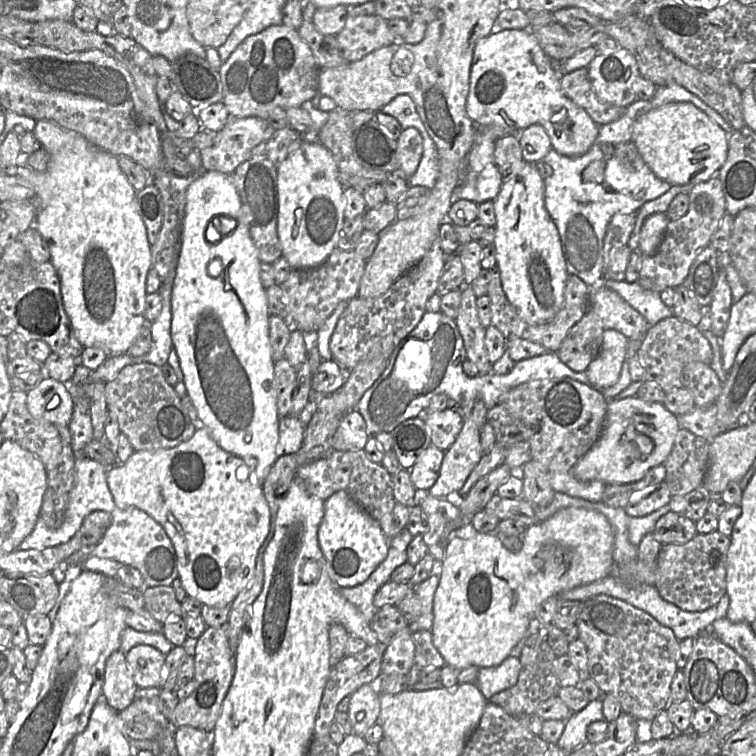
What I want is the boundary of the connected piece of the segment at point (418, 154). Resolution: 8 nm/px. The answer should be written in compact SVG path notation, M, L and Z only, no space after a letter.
M409 127L402 130L397 144L399 173L404 177L410 177L416 172L422 157L422 136L416 128Z

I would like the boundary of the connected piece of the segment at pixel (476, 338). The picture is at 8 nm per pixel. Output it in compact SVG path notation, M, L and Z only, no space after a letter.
M471 285L461 288L461 303L456 325L462 336L467 360L474 363L478 369L478 376L491 373L492 363L488 359L485 347L486 328L481 324L478 316L476 299L478 298Z

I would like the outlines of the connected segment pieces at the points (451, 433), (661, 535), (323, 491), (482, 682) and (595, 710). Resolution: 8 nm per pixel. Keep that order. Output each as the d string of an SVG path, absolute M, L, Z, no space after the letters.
M451 408L443 411L426 412L419 415L431 430L432 445L446 451L460 433L464 418Z
M670 511L657 520L652 535L662 545L684 545L697 535L696 524Z
M320 458L298 467L296 475L303 480L312 495L324 501L335 493L334 484L329 479L328 458Z
M510 655L498 666L480 668L475 684L489 701L496 693L514 686L520 670L519 658Z
M601 699L590 701L579 712L571 713L565 721L564 731L556 745L566 752L573 751L587 742L588 726L603 719L603 701Z

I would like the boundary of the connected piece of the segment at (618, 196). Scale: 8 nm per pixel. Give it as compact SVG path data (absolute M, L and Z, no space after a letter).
M631 141L627 142L611 142L611 143L595 143L589 151L585 154L570 157L565 156L563 154L558 153L554 148L552 148L549 153L539 162L535 163L535 166L539 173L541 174L544 180L544 200L545 207L555 223L561 241L561 246L565 258L566 269L569 275L575 275L583 280L590 288L594 289L598 287L601 280L603 279L603 247L604 247L604 238L606 235L607 227L611 221L611 218L618 212L634 212L639 211L639 209L648 201L654 200L664 193L666 193L672 185L670 185L667 181L657 177L654 172L650 169L650 167L643 160L640 155L635 143Z

